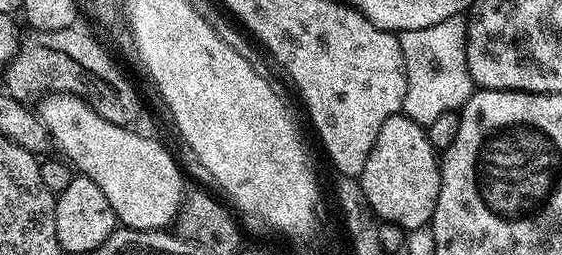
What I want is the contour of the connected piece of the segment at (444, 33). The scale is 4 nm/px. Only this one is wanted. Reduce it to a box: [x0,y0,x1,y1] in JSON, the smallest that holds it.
[398,18,474,125]

